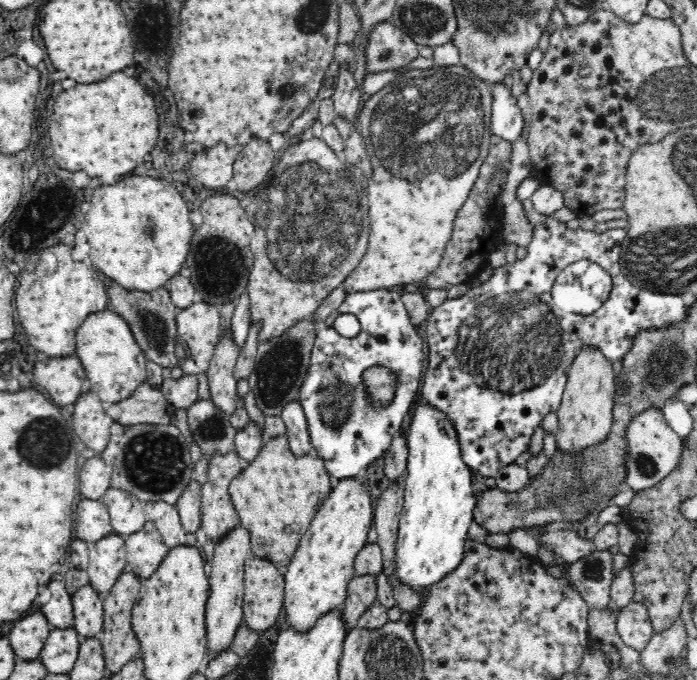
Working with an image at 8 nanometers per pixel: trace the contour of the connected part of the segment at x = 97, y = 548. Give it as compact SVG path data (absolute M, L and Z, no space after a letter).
M111 533L90 545L89 584L101 596L110 592L118 577L127 570L127 552L124 536Z

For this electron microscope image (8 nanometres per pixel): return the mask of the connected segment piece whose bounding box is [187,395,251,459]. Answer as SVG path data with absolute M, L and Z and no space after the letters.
M236 396L236 408L232 414L224 414L211 399L198 400L187 409L189 430L200 447L201 453L210 459L212 454L226 454L234 446L238 430L250 422L244 398Z

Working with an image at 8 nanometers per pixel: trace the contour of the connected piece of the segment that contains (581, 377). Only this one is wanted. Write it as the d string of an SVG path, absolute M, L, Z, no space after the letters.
M584 347L567 372L563 396L556 410L558 430L556 448L560 451L581 451L606 440L613 423L614 384L618 366L596 347Z

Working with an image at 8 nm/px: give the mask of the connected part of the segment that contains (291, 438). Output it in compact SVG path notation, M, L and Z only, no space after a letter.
M298 400L284 406L281 412L286 426L286 433L290 450L294 456L304 456L312 450L311 438L307 418Z

